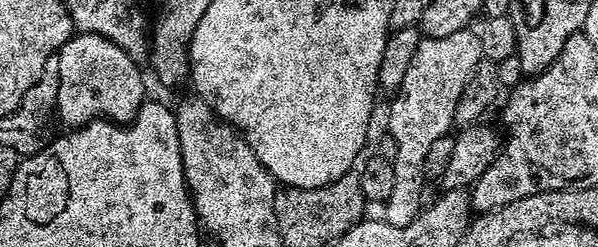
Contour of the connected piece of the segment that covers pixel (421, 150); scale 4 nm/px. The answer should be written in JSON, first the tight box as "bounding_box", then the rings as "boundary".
{"bounding_box":[382,30,484,226],"boundary":[[[474,30],[449,33],[449,37],[420,38],[417,53],[409,61],[405,81],[394,92],[387,111],[386,130],[396,138],[396,153],[390,160],[393,167],[393,191],[382,204],[382,218],[389,225],[407,226],[419,218],[423,201],[423,177],[429,145],[435,138],[448,134],[455,123],[457,100],[461,89],[473,73],[473,65],[484,58],[481,41]]]}

